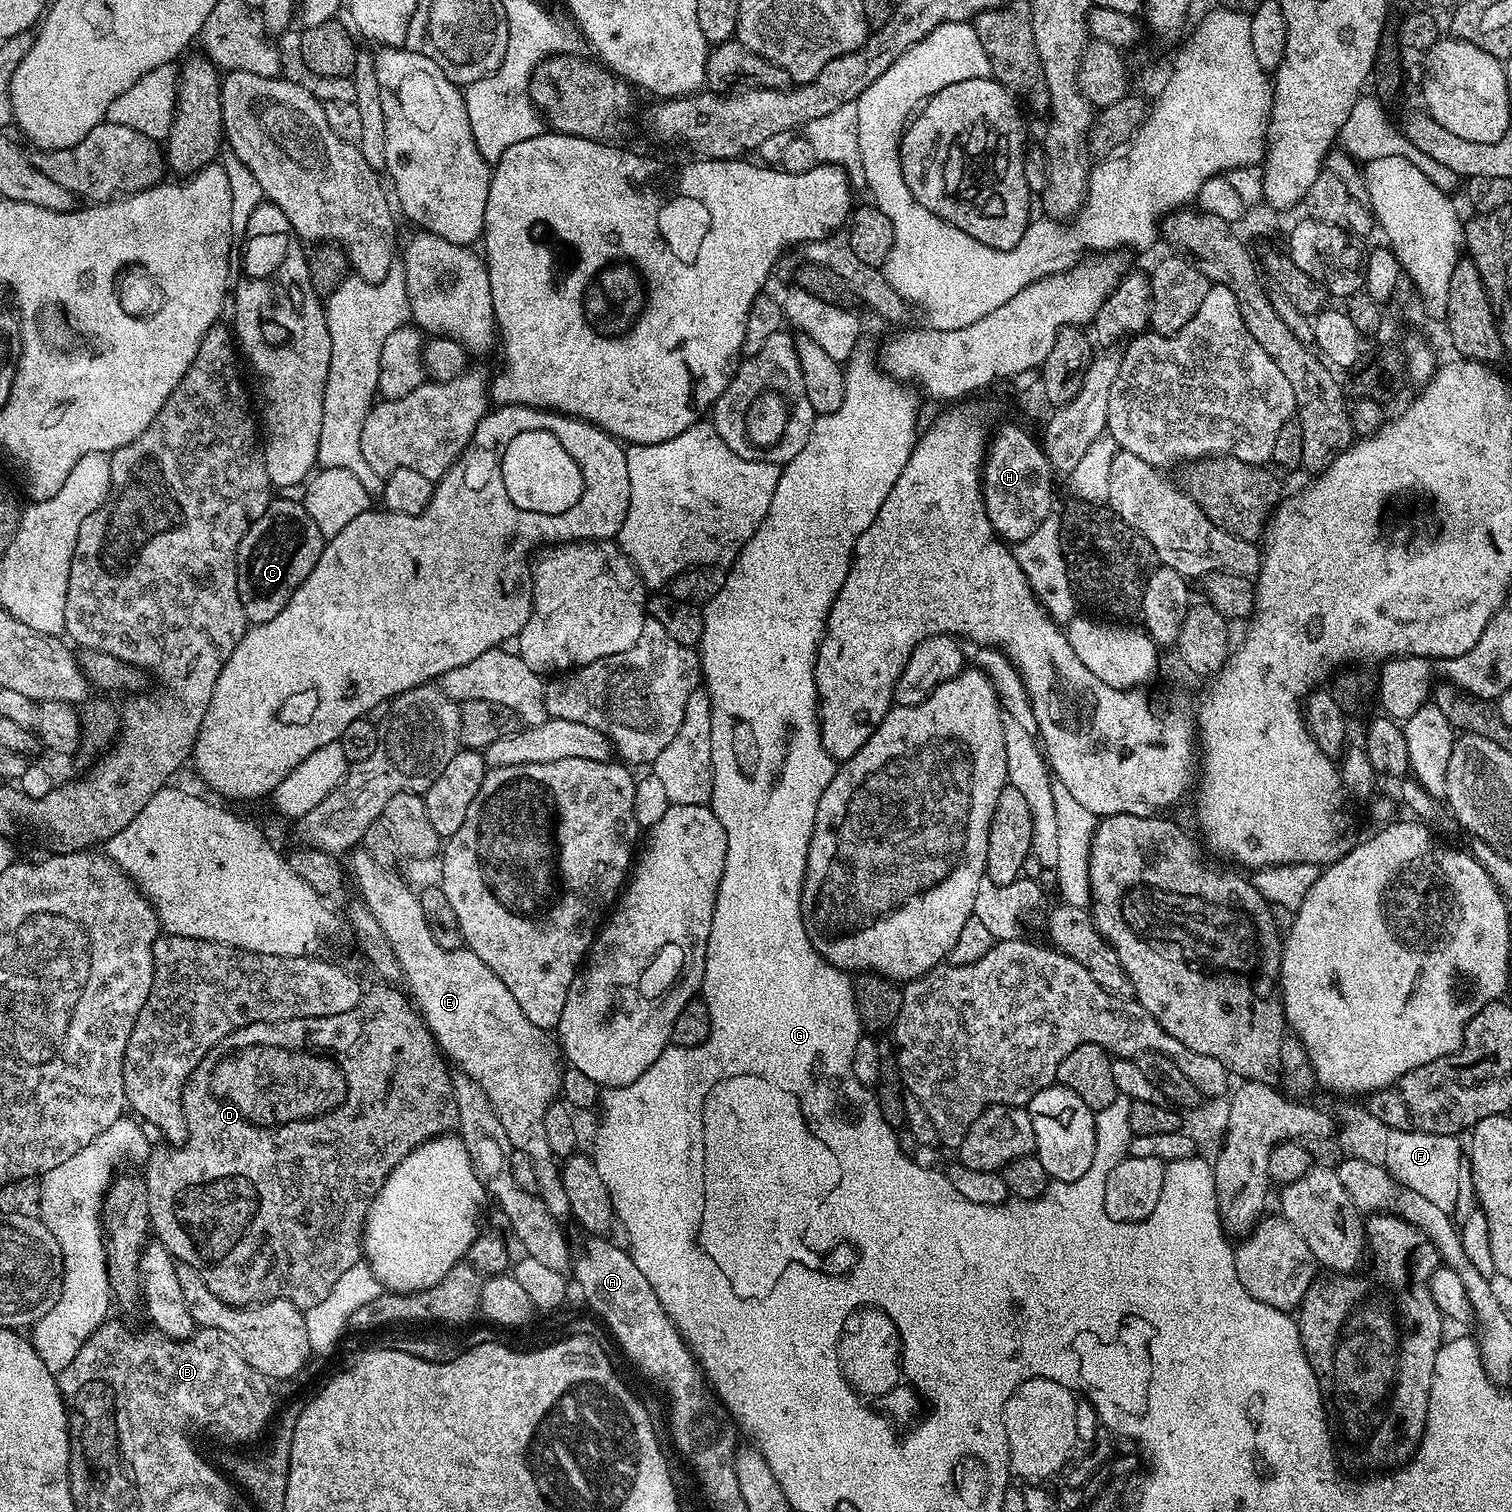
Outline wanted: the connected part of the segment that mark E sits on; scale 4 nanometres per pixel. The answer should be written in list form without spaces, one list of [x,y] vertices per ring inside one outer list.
[[[362,846],[357,847],[348,858],[347,867],[350,869],[351,879],[352,876],[356,879],[356,884],[364,895],[361,896],[363,904],[368,907],[370,914],[374,914],[374,918],[378,918],[378,926],[382,926],[386,938],[390,938],[390,946],[400,963],[403,983],[408,983],[407,991],[428,1031],[432,1033],[436,1047],[453,1065],[460,1064],[459,1071],[463,1075],[482,1086],[486,1098],[490,1098],[490,1106],[494,1106],[494,1114],[498,1114],[498,1122],[502,1122],[502,1130],[506,1130],[509,1145],[515,1151],[530,1154],[534,1162],[534,1174],[538,1177],[536,1192],[540,1200],[546,1202],[546,1210],[550,1210],[550,1214],[554,1214],[558,1221],[571,1217],[570,1198],[566,1198],[566,1188],[562,1186],[560,1177],[561,1165],[550,1150],[544,1121],[546,1110],[561,1095],[560,1087],[566,1061],[559,1043],[553,1037],[551,1040],[548,1037],[551,1035],[545,1029],[534,1026],[534,1022],[530,1022],[530,1018],[522,1014],[522,1006],[518,1006],[514,994],[506,990],[502,978],[498,978],[498,974],[494,974],[494,970],[490,970],[490,966],[486,966],[486,962],[482,962],[478,954],[471,952],[467,946],[442,950],[442,946],[434,942],[434,936],[430,934],[430,928],[426,926],[426,918],[422,914],[419,895],[408,889],[407,882],[396,870],[383,868],[378,862],[374,862],[372,855]]]

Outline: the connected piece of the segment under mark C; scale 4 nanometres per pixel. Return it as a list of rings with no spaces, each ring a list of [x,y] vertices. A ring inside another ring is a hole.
[[[273,499],[271,506],[246,530],[236,555],[238,598],[249,625],[270,622],[294,598],[298,586],[310,578],[310,570],[318,566],[326,537],[310,518],[303,503]]]

